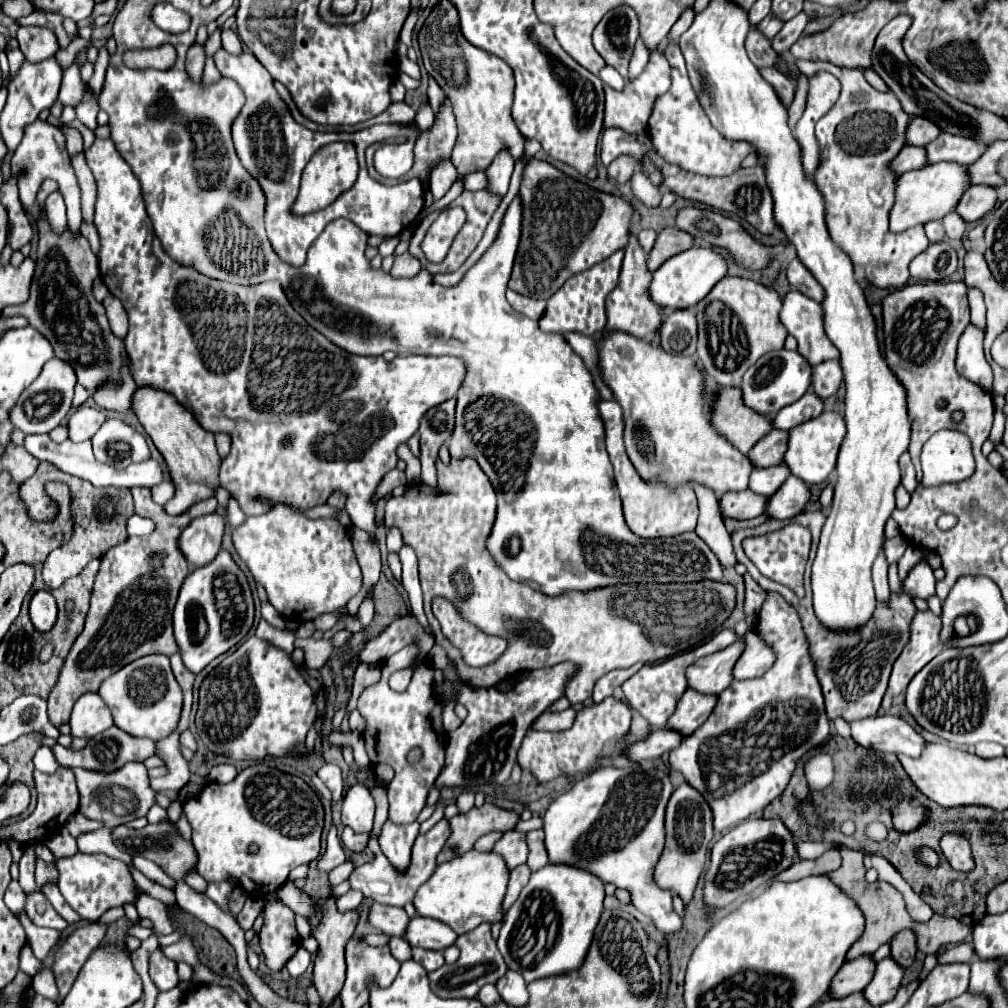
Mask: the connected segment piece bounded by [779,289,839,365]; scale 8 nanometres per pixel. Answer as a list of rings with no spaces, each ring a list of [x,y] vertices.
[[[791,289],[783,297],[779,317],[785,329],[797,339],[799,353],[811,361],[811,365],[839,359],[839,349],[835,349],[823,331],[823,313],[817,301]]]

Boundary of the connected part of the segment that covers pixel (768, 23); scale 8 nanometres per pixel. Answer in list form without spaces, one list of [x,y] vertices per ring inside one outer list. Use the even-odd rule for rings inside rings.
[[[767,15],[767,17],[759,23],[759,31],[761,31],[767,39],[773,39],[773,37],[781,31],[783,25],[785,25],[785,23],[779,21],[779,17],[775,17],[775,15]]]

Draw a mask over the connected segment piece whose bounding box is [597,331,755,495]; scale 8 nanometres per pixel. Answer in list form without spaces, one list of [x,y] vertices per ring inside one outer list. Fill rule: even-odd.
[[[619,331],[603,335],[597,347],[603,381],[615,393],[615,399],[623,409],[627,455],[645,481],[665,481],[669,485],[699,481],[717,495],[723,495],[727,491],[743,491],[749,487],[749,477],[755,465],[751,465],[751,459],[735,449],[723,435],[719,435],[703,415],[705,377],[695,365],[695,359],[665,353],[661,347],[653,347],[643,339],[635,339]]]

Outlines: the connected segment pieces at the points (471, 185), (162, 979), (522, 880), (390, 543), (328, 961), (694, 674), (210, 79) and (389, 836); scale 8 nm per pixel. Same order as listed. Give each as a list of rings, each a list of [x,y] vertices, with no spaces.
[[[477,171],[477,173],[471,173],[463,179],[465,183],[465,189],[485,189],[487,187],[487,173],[485,171]]]
[[[155,951],[149,959],[149,975],[153,983],[157,985],[159,991],[169,991],[177,987],[179,977],[177,977],[177,965],[175,961],[167,959],[161,951]]]
[[[519,865],[511,871],[509,875],[509,883],[507,883],[507,893],[505,893],[505,899],[503,899],[503,913],[517,901],[521,889],[527,885],[529,881],[529,875],[531,871],[527,869],[527,865]]]
[[[397,527],[389,529],[387,531],[387,549],[389,551],[399,551],[403,545],[403,537],[401,537],[401,531]]]
[[[331,897],[325,905],[325,913],[323,913],[323,921],[321,925],[313,931],[313,937],[319,941],[319,951],[317,951],[317,959],[315,959],[315,969],[313,969],[313,985],[319,991],[321,997],[321,1007],[329,1007],[335,1003],[335,999],[339,997],[339,989],[343,987],[345,981],[345,943],[351,939],[355,925],[357,925],[357,911],[349,911],[349,913],[339,913],[335,907],[335,899]]]
[[[737,637],[735,643],[719,653],[697,659],[695,665],[687,669],[689,687],[699,693],[719,695],[733,681],[731,669],[735,667],[739,653],[743,653],[743,637]]]
[[[207,59],[205,71],[203,71],[203,85],[213,85],[215,81],[219,81],[219,77],[221,77],[221,73],[217,71],[213,59]]]
[[[387,821],[379,835],[379,847],[383,855],[401,873],[407,871],[407,865],[411,861],[411,847],[417,837],[417,831],[419,831],[417,821],[409,825],[393,825],[391,821]]]

